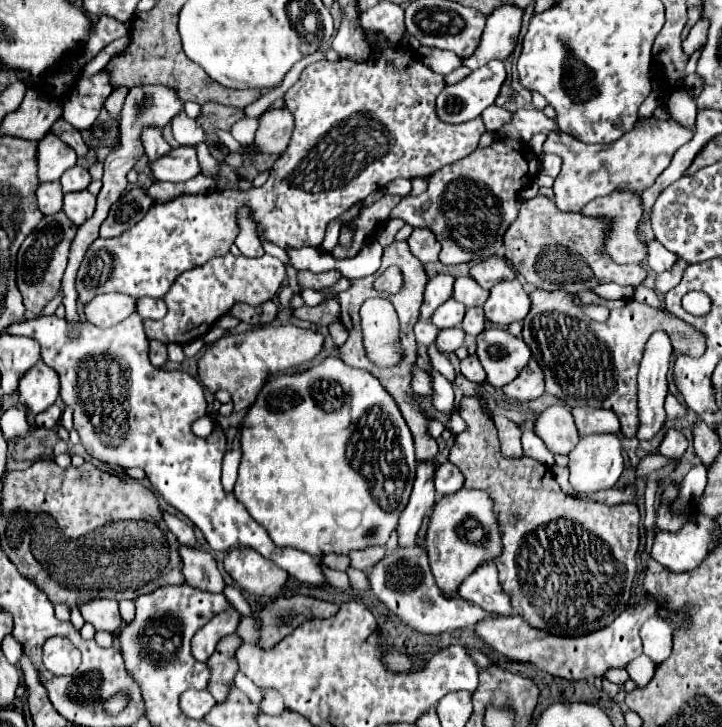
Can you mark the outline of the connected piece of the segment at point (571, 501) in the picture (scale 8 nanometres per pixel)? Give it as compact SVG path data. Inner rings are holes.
M463 396L461 398L461 408L459 408L459 414L461 418L467 422L467 430L457 434L455 436L455 442L453 442L453 448L449 452L449 462L453 462L465 476L465 488L479 488L483 492L489 494L489 498L493 500L493 512L495 512L495 518L497 518L497 524L499 524L499 534L501 534L501 554L497 556L495 564L499 568L499 582L501 582L501 588L505 592L509 592L511 596L511 604L513 604L513 610L515 614L521 614L531 626L535 628L541 628L541 630L549 630L553 634L561 634L561 636L581 636L581 634L589 634L593 630L599 630L607 624L611 624L623 610L625 606L629 604L629 596L631 596L631 586L633 586L633 576L635 576L635 570L637 570L637 562L635 562L635 552L639 548L639 510L635 504L629 504L629 502L623 502L623 504L615 504L615 506L607 506L607 504L601 504L601 502L585 502L585 500L577 500L569 494L565 494L559 484L555 482L555 476L551 472L549 466L533 460L533 458L503 458L501 452L499 452L499 440L497 440L497 428L493 424L493 418L483 412L479 400L475 396Z

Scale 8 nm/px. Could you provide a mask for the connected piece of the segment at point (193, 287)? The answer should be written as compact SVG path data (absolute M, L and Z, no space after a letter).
M225 254L219 258L211 258L203 266L183 272L171 290L165 294L165 304L169 308L167 316L161 320L145 320L145 334L151 340L161 340L165 344L185 344L191 340L201 338L207 330L233 306L239 302L245 304L263 304L273 300L279 288L285 282L285 264L269 254L261 258L247 258L247 256L233 256Z

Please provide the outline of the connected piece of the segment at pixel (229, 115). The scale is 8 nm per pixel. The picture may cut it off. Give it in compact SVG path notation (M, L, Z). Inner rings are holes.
M205 104L203 116L197 122L205 128L209 138L217 140L217 136L215 136L217 128L231 130L231 126L241 118L243 118L243 110L239 110L239 108L227 108L221 104Z

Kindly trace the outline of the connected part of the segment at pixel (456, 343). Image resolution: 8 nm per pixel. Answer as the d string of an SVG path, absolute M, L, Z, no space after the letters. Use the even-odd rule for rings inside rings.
M459 326L453 330L441 330L437 336L437 348L441 352L455 352L463 344L463 338L465 338L465 332Z

